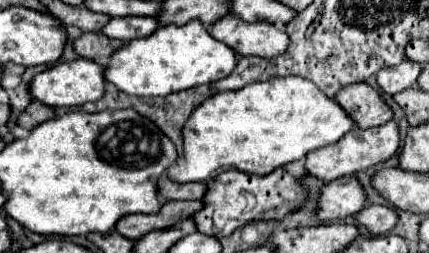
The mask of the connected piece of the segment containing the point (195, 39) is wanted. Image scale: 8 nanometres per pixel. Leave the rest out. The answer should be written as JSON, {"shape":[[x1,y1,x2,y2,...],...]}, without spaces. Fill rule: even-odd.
{"shape":[[190,21,182,27,160,27,150,37,126,43,112,55,112,61,106,67,106,81,128,95,156,97,224,79,236,69,236,63,234,49,216,41,202,23]]}

